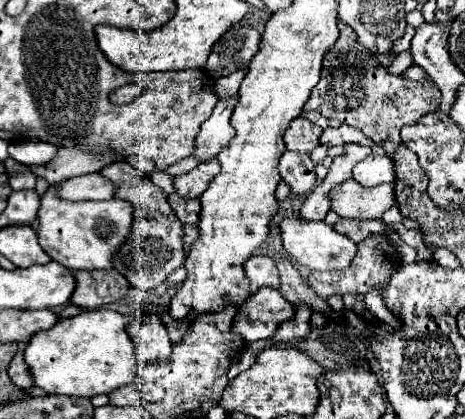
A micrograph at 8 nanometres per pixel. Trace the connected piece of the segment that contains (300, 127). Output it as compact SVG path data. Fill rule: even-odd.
M297 116L291 120L289 128L283 134L283 140L287 144L287 150L293 152L311 152L317 146L317 140L321 136L321 128L313 122L309 122L303 116Z

